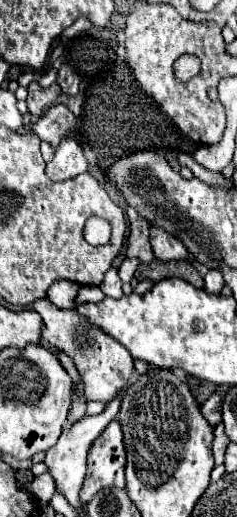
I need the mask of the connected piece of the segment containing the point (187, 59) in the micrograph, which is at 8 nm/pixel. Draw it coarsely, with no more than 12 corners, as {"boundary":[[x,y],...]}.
{"boundary":[[195,55],[177,59],[175,75],[187,83],[201,71],[201,61]]}

